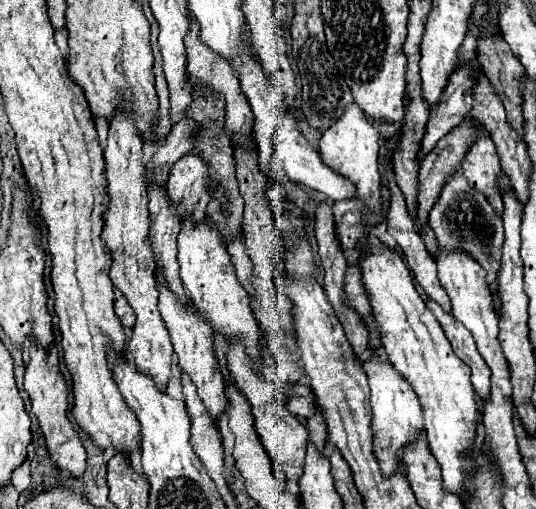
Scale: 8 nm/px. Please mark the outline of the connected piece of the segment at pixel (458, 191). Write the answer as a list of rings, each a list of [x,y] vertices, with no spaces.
[[[452,176],[448,184],[444,184],[440,200],[430,210],[428,220],[430,228],[434,228],[440,248],[466,248],[466,252],[472,252],[474,260],[478,260],[488,272],[486,282],[492,284],[496,280],[496,272],[500,270],[500,248],[504,240],[502,220],[494,216],[494,210],[486,202],[486,198],[480,192],[474,192],[474,188],[470,188],[470,184],[462,176]]]

